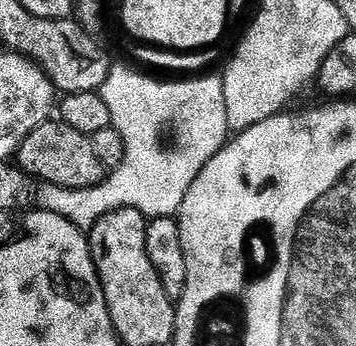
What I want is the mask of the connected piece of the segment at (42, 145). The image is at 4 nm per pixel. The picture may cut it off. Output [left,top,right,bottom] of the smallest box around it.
[17,118,109,188]

